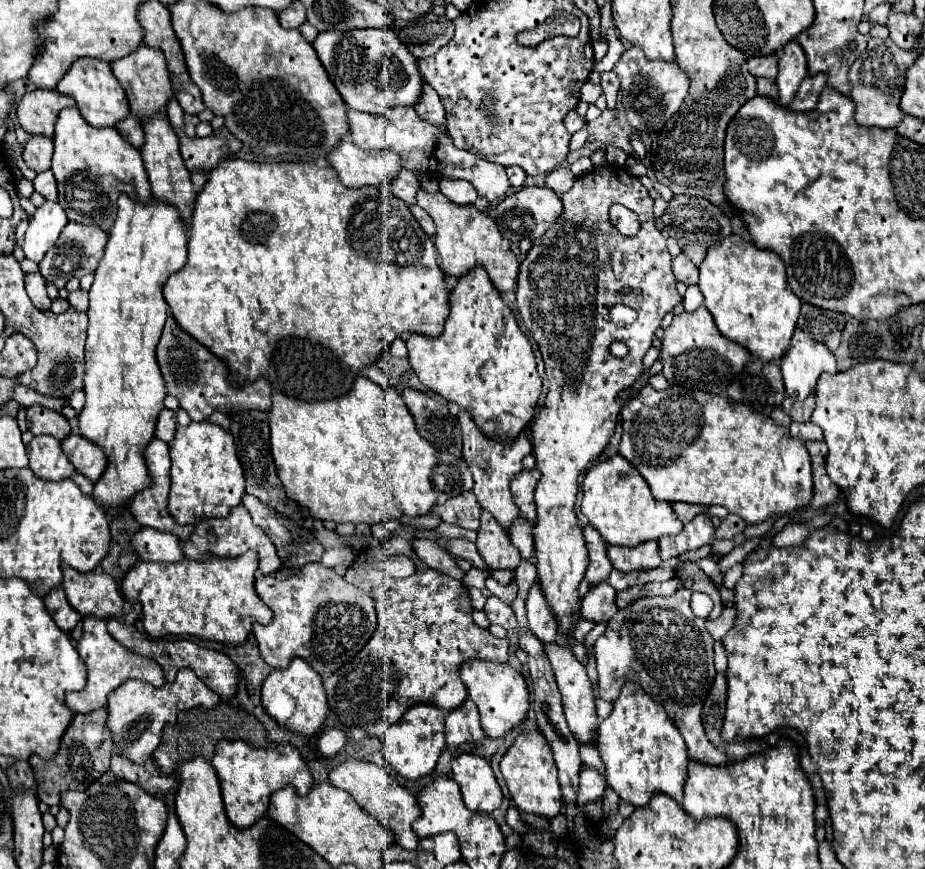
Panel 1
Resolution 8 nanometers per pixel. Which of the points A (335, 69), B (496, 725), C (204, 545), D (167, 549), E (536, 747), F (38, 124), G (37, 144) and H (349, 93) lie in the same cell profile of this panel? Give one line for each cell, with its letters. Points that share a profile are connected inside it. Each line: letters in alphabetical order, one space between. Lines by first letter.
A H
B
C
D
E
F
G

